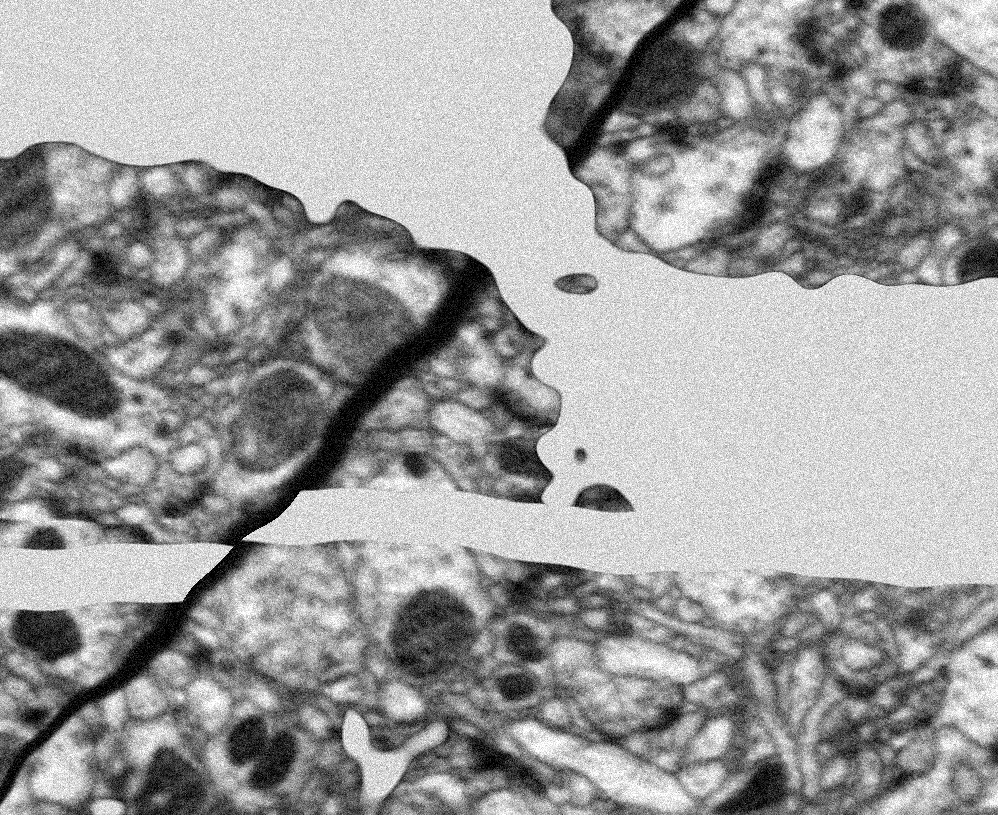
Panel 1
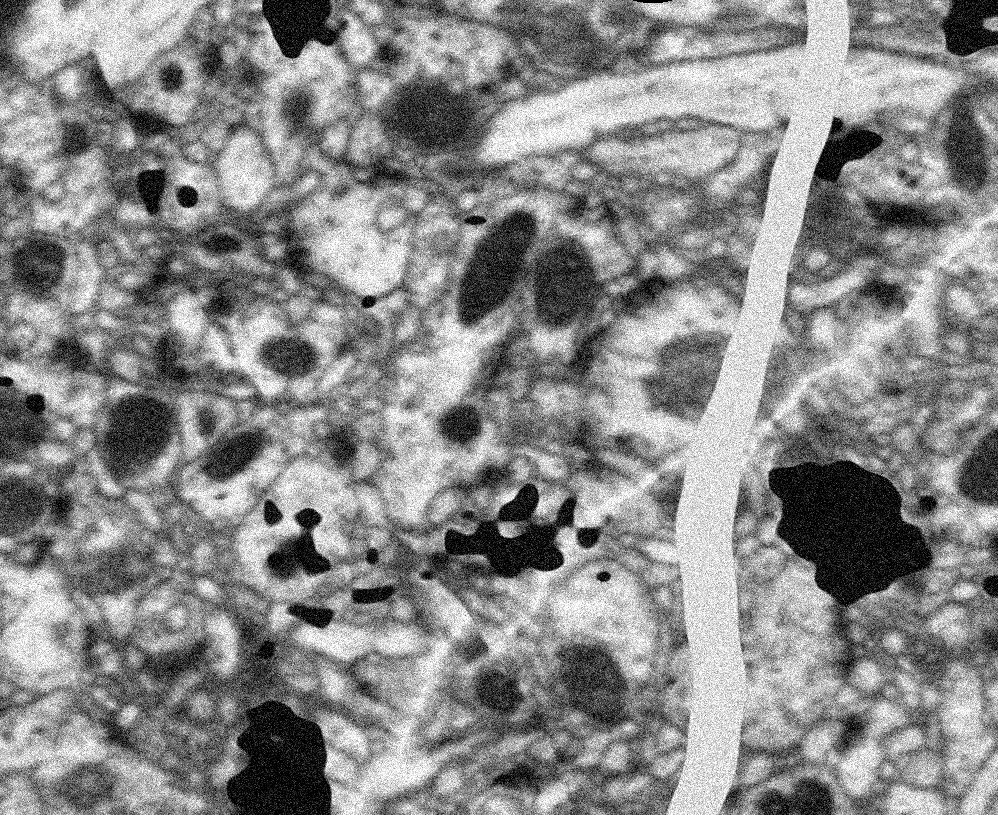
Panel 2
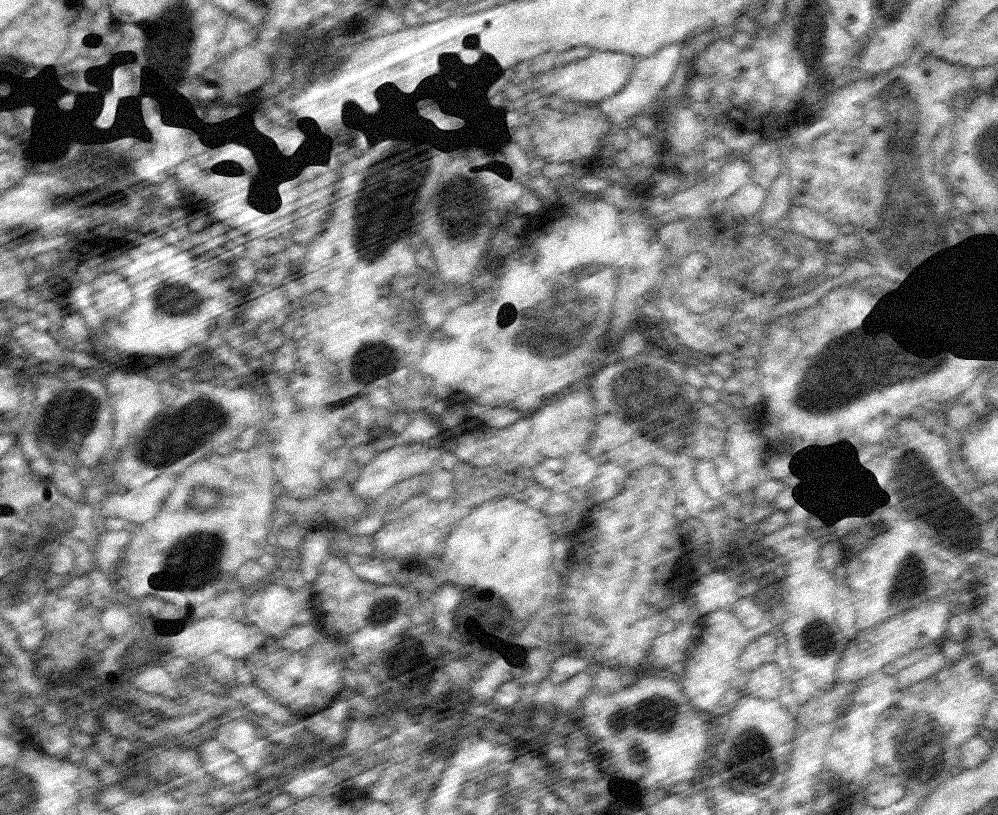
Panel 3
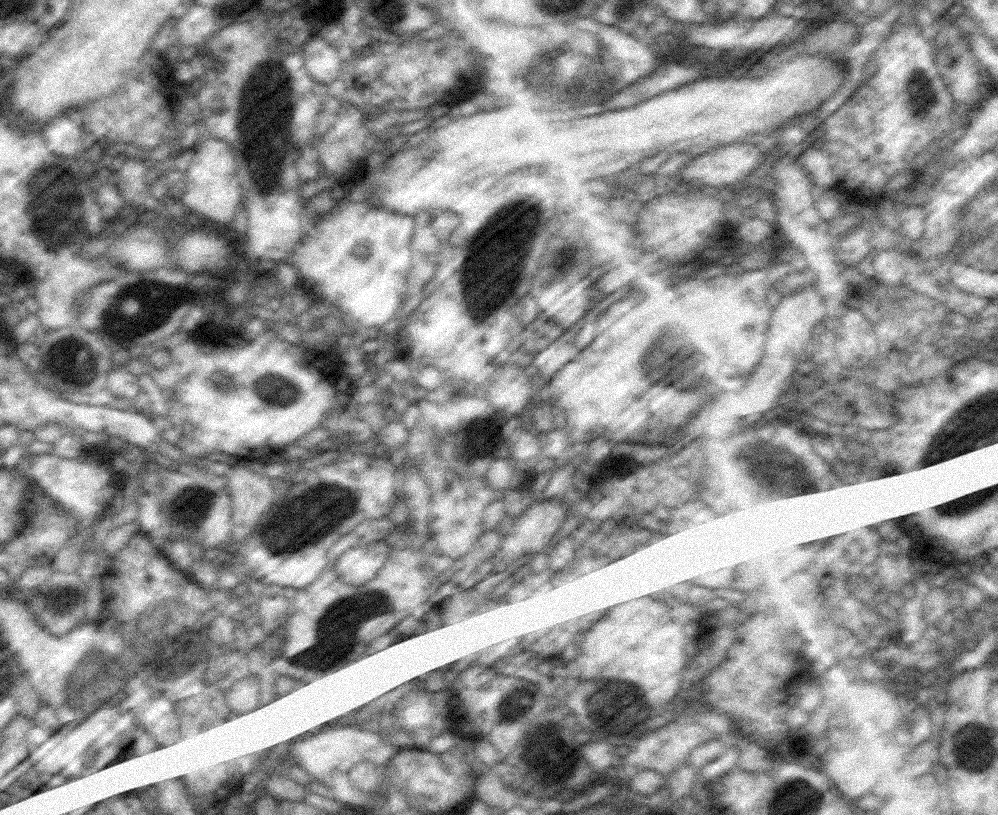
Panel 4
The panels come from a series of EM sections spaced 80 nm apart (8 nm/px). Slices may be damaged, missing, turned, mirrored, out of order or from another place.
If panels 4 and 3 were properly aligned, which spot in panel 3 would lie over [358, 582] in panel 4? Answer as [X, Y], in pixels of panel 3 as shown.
[202, 518]

